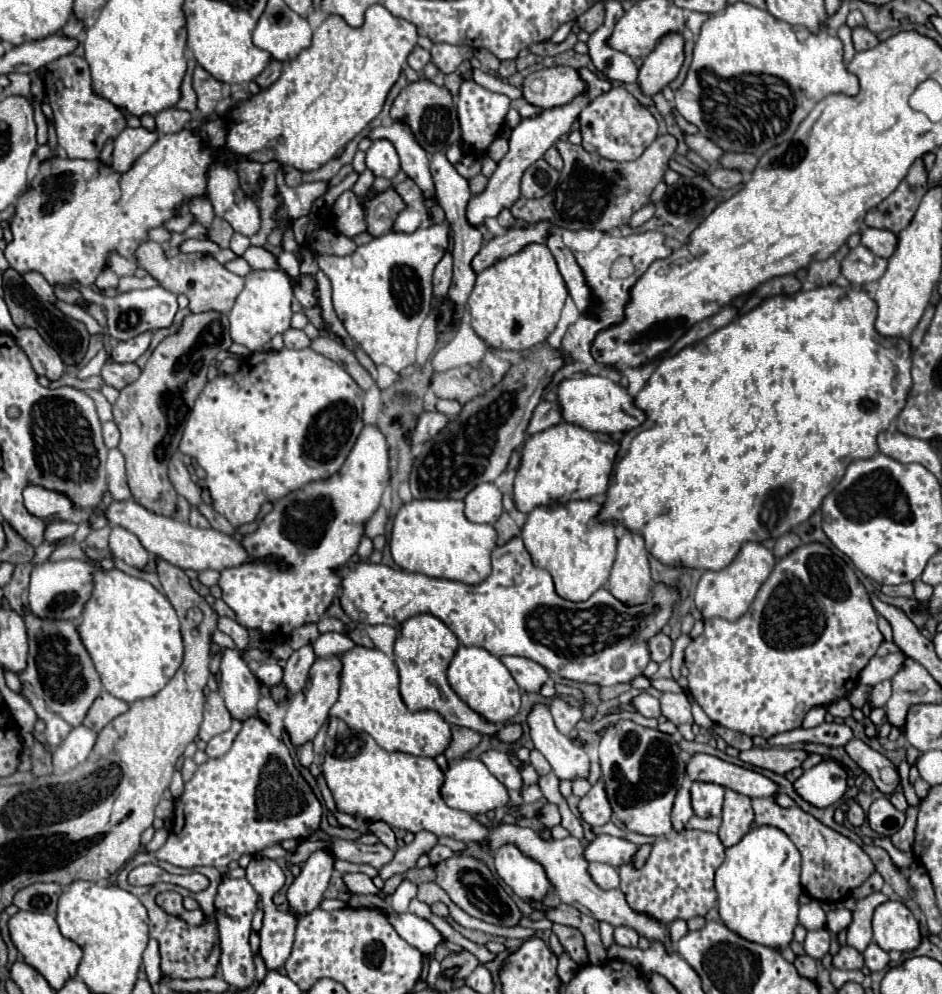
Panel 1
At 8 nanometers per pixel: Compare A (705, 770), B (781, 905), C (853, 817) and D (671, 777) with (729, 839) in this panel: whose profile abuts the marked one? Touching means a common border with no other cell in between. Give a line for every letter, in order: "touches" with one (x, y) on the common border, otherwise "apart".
A: touches (738, 793)
B: touches (741, 838)
C: apart
D: apart

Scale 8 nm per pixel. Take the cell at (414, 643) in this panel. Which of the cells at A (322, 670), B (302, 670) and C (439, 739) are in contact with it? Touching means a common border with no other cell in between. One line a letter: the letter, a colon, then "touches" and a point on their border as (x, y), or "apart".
A: apart
B: apart
C: touches (405, 703)

